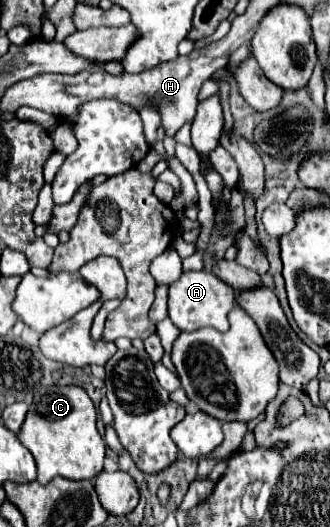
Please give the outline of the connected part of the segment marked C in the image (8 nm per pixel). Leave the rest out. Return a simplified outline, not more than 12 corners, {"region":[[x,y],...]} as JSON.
{"region":[[83,387],[35,391],[17,437],[37,481],[93,479],[105,441]]}

